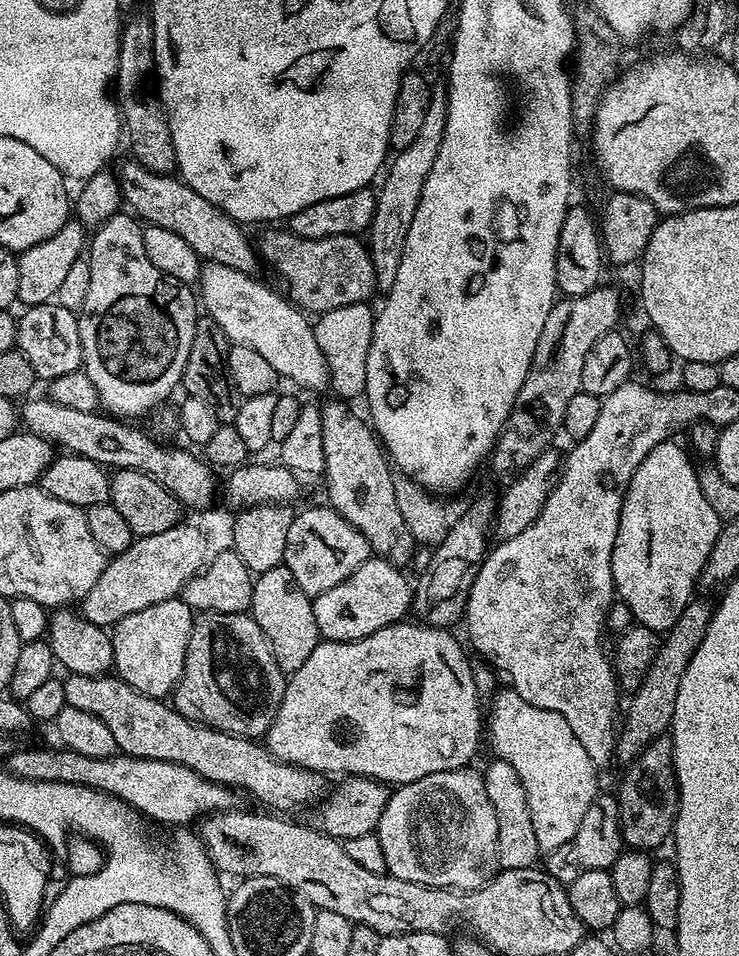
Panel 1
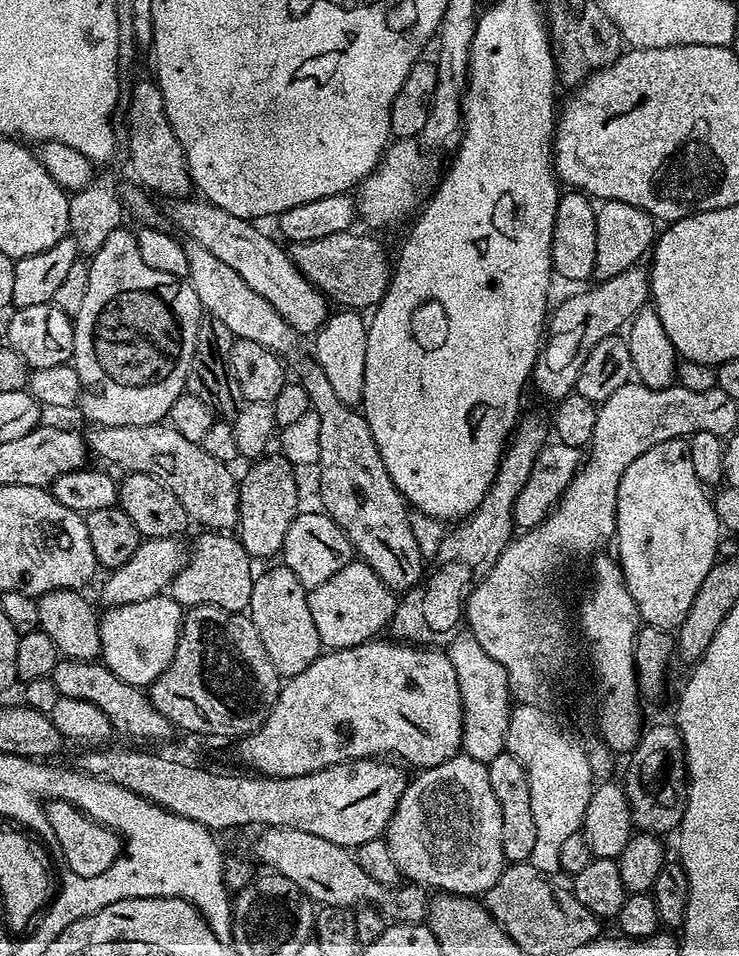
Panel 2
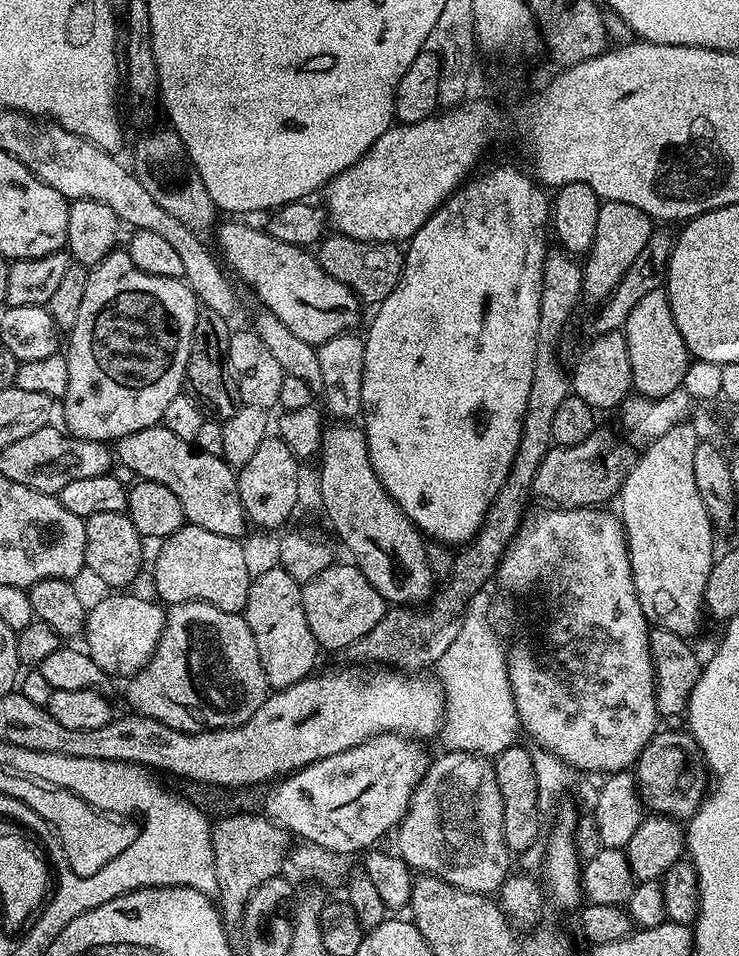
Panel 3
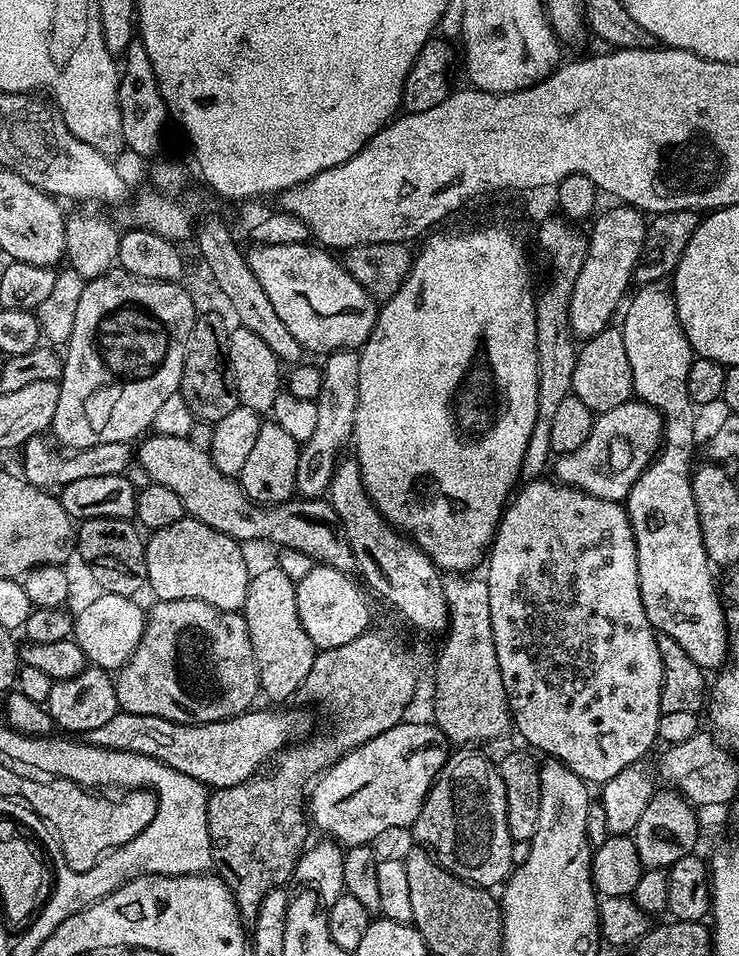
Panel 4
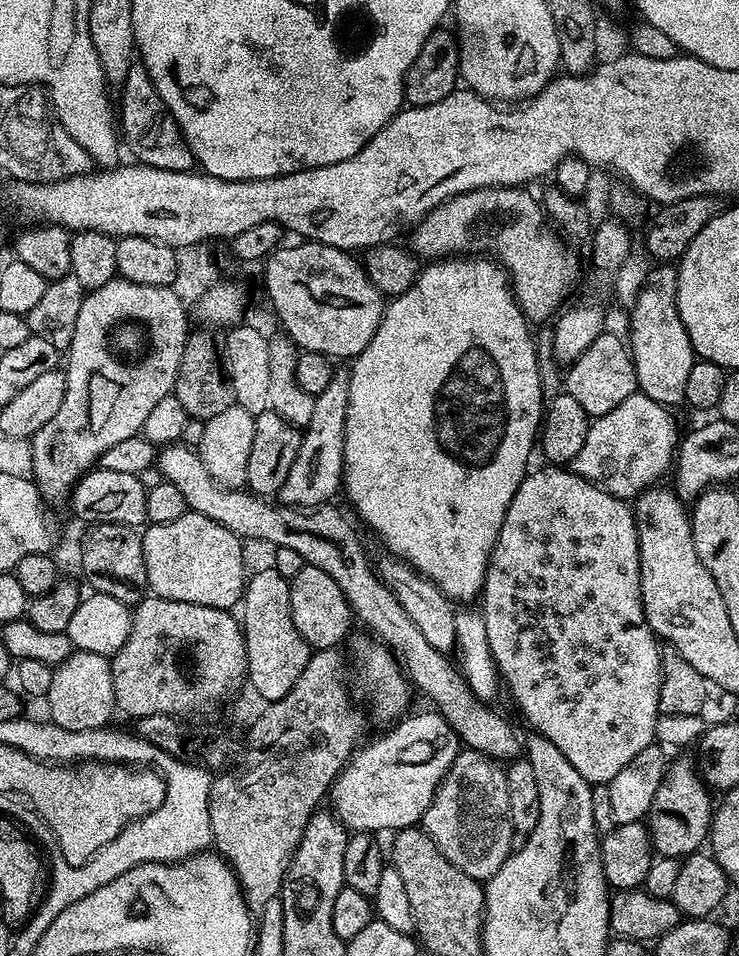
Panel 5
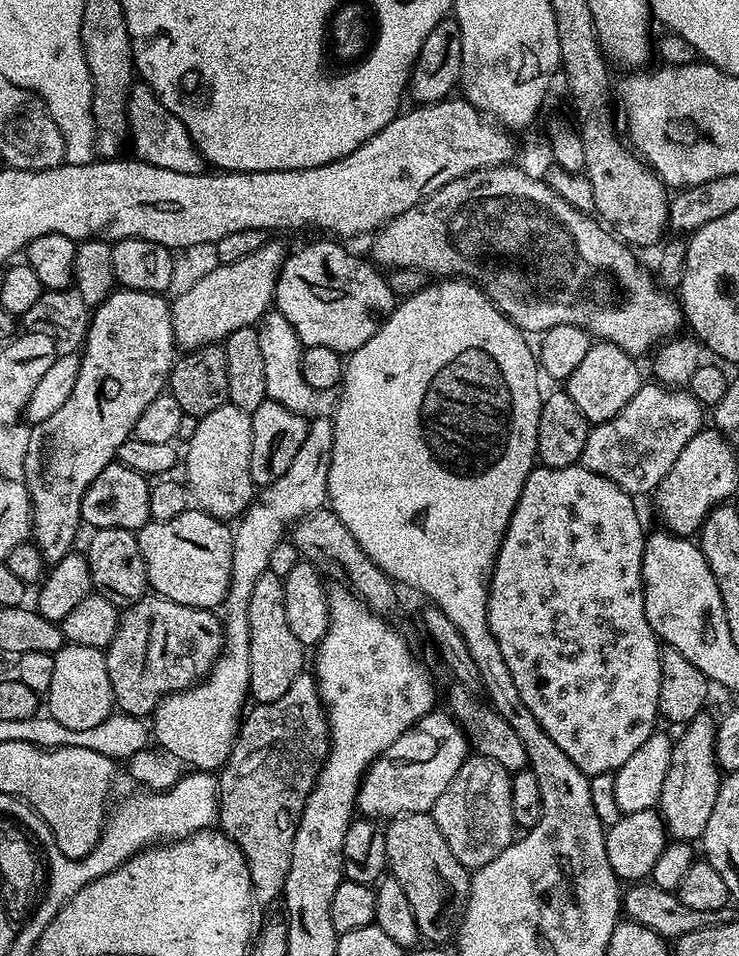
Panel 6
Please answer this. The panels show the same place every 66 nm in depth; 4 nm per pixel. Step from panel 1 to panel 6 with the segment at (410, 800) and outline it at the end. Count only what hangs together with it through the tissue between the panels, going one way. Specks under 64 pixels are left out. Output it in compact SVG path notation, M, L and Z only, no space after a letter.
M469 755L462 762L458 774L442 790L442 798L434 802L430 815L442 830L442 838L446 838L446 846L454 850L454 858L462 862L462 866L475 870L486 866L506 846L514 836L512 811L510 810L510 786L512 777L498 762L485 756Z

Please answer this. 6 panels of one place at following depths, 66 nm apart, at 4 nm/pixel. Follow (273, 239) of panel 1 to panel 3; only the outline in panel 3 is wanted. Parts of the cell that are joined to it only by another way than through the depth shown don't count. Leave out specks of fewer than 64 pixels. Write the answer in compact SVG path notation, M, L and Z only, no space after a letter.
M340 233L325 237L316 250L316 257L324 272L337 278L363 303L379 305L394 290L404 270L401 247L392 243L368 243L343 236Z

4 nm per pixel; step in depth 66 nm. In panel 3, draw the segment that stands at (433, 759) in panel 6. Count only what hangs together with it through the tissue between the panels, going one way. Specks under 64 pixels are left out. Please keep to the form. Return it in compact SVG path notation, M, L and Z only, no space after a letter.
M387 732L350 750L342 750L342 754L307 764L305 768L269 783L263 789L263 815L268 817L270 823L279 825L293 837L301 836L301 841L317 844L337 854L363 853L380 842L388 831L389 835L404 819L410 798L422 782L430 763L430 755L424 748L427 747L419 740Z

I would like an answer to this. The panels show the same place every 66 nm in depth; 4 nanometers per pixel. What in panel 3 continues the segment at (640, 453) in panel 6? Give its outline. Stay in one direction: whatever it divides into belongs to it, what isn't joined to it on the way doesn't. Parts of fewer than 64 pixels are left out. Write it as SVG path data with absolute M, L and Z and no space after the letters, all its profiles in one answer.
M604 426L597 427L586 442L578 442L573 448L561 448L554 446L542 458L542 466L538 466L538 474L534 474L532 492L540 495L544 502L551 502L556 506L565 508L583 508L585 506L599 505L599 500L608 500L617 495L620 486L623 484L626 474L631 470L634 463L634 452L631 452L618 437L612 432L607 432Z

